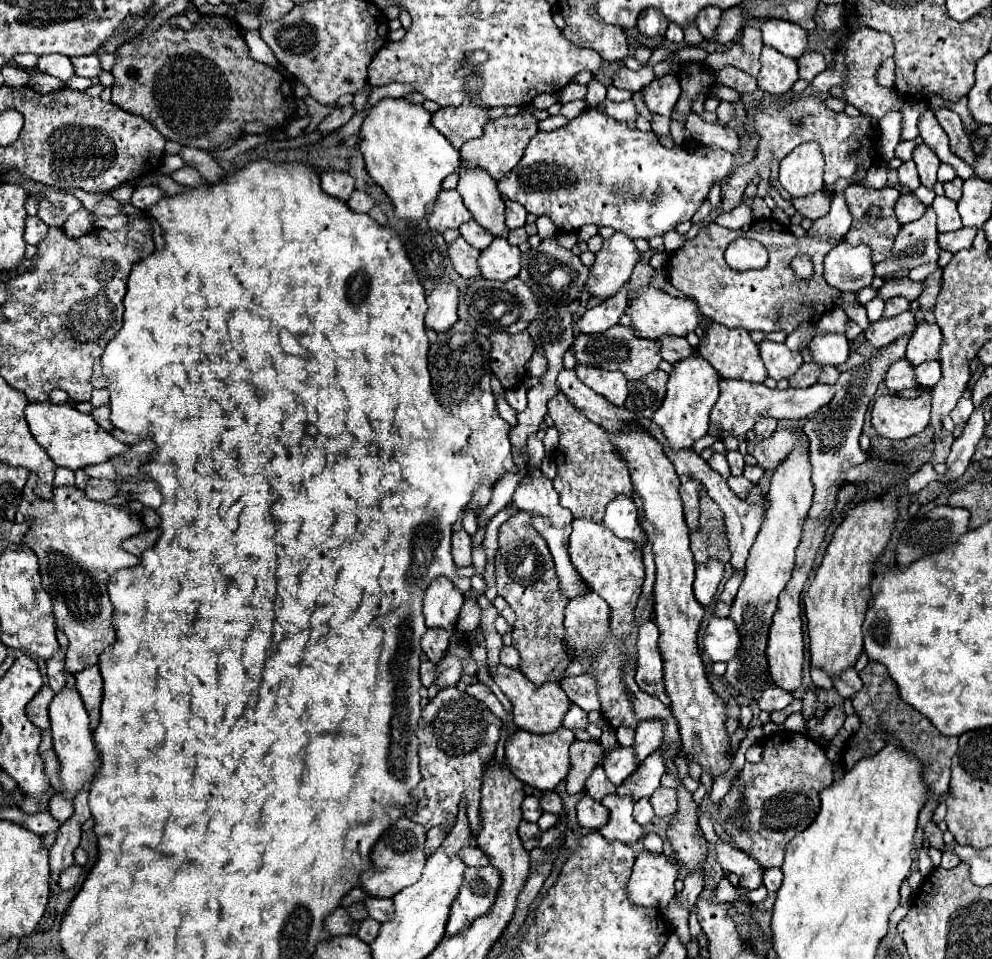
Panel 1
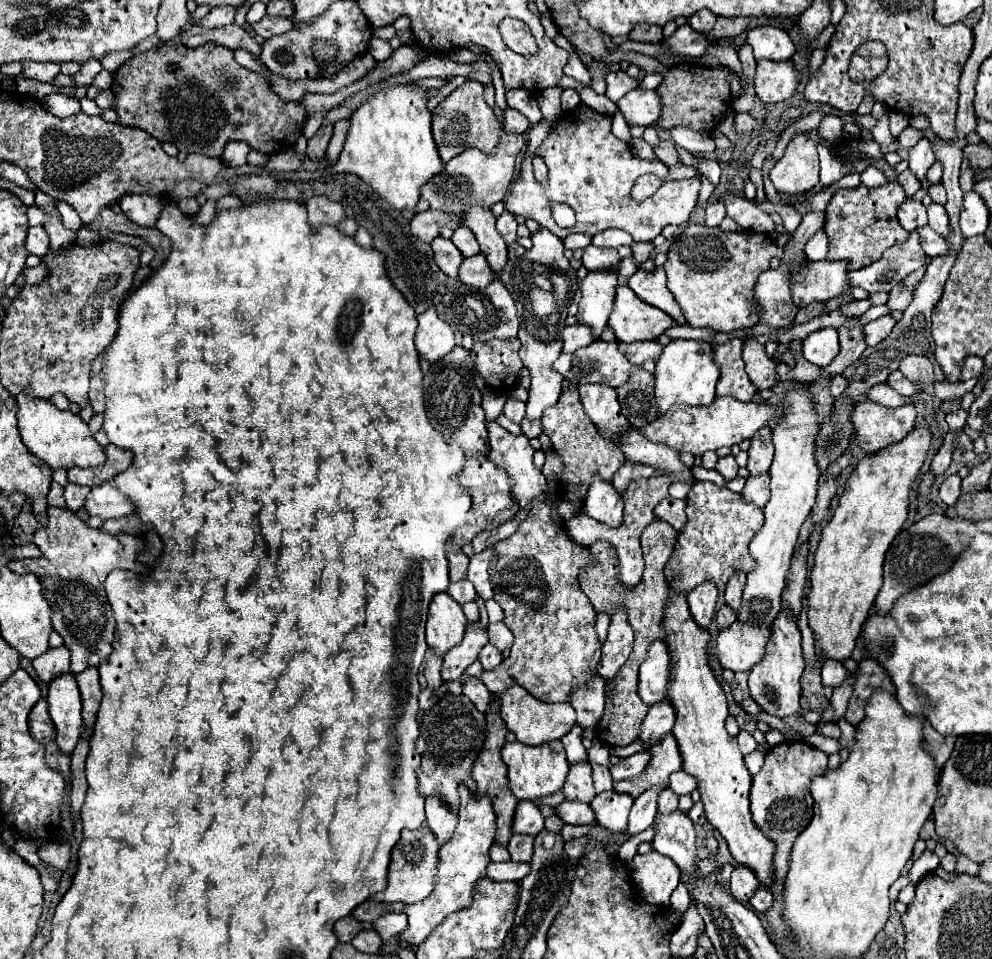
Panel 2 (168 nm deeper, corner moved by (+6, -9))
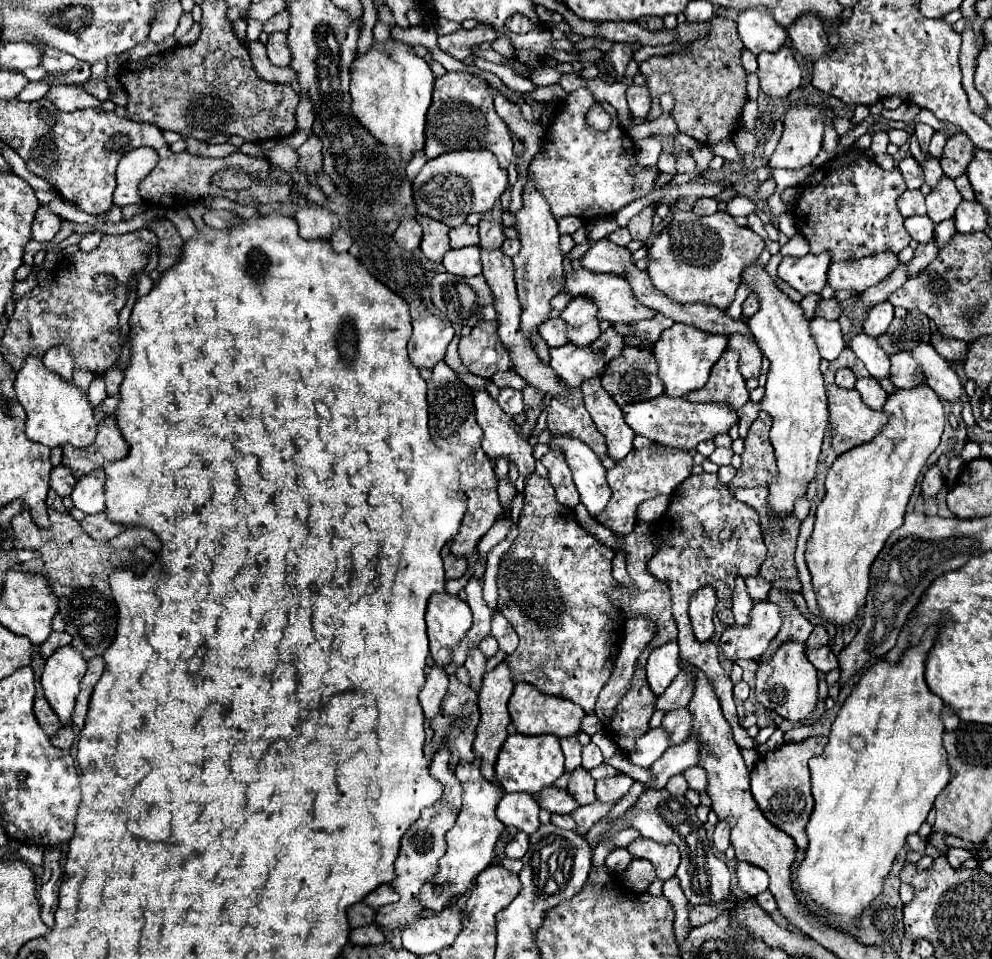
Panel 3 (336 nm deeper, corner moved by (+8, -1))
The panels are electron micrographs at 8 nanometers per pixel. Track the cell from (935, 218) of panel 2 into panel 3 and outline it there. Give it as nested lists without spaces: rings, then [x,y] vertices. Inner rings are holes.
[[[943,176],[939,186],[935,186],[929,196],[927,196],[927,216],[939,224],[943,222],[945,218],[951,218],[955,214],[955,208],[959,206],[961,202],[961,194],[957,192],[955,184],[951,178]]]

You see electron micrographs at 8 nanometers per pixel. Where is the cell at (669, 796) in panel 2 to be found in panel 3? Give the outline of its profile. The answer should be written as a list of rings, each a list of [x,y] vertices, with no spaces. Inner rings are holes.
[[[677,774],[677,776],[673,776],[673,778],[667,782],[665,788],[667,788],[667,792],[673,794],[673,796],[683,796],[685,790],[687,790],[687,782],[685,782],[685,778],[683,778],[681,774]]]

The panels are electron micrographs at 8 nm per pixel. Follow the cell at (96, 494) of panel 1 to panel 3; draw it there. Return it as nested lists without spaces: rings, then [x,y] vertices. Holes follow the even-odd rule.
[[[63,464],[51,470],[51,488],[63,498],[69,496],[73,492],[73,486],[77,484],[77,478],[69,472],[69,468],[65,468]]]

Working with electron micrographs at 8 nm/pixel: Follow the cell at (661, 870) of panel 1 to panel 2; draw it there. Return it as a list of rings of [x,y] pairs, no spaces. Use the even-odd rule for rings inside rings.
[[[659,852],[637,854],[633,860],[633,880],[639,884],[641,894],[649,904],[669,906],[669,896],[677,888],[681,870],[673,860]]]

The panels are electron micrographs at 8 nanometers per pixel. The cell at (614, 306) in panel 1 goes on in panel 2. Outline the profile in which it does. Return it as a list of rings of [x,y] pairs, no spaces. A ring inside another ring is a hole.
[[[573,324],[573,326],[563,328],[561,340],[563,340],[563,352],[573,354],[575,350],[589,346],[593,342],[593,336],[591,336],[591,330],[585,324]]]

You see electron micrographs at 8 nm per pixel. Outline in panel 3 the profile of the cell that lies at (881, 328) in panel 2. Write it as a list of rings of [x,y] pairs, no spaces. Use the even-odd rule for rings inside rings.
[[[889,302],[875,304],[875,308],[871,308],[869,312],[869,318],[865,320],[863,330],[867,336],[881,336],[891,324],[891,320],[893,320],[893,306]]]

